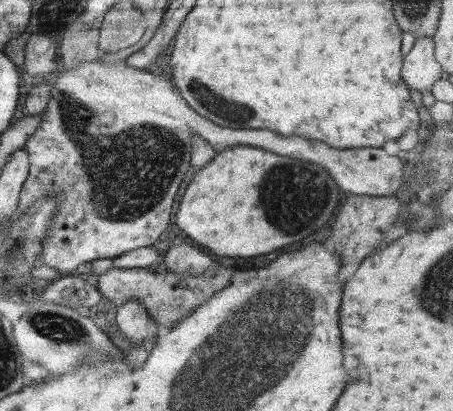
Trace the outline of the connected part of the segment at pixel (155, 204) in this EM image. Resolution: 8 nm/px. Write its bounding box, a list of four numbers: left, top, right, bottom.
[17,60,405,274]

